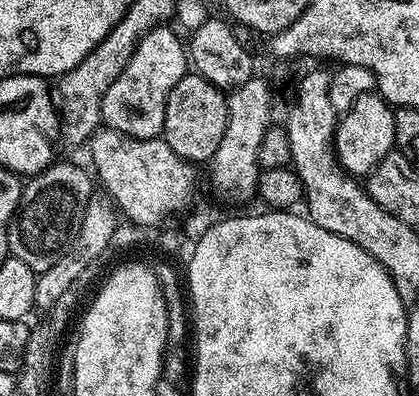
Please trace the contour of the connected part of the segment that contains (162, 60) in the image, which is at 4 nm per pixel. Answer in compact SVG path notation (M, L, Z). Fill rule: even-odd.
M158 28L152 30L139 40L127 68L119 72L115 84L107 88L103 96L103 108L101 109L101 121L108 129L126 134L128 138L155 138L163 131L163 120L165 119L165 109L168 104L168 96L175 84L183 79L187 73L187 46L184 41L180 42L169 28Z

